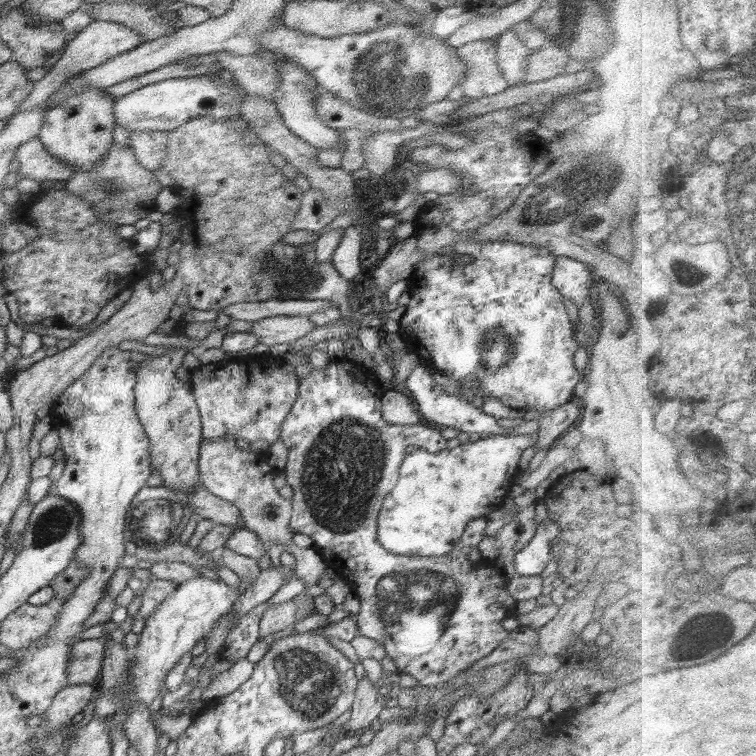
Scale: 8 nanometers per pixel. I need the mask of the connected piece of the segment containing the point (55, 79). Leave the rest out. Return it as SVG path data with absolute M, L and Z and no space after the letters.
M96 20L90 22L86 28L82 29L75 38L73 38L68 44L63 52L63 55L57 60L55 65L48 71L48 73L40 80L34 82L34 89L26 97L26 100L22 102L22 105L16 109L16 112L12 113L10 117L4 119L5 124L8 124L18 112L28 112L32 108L38 108L40 104L44 104L52 94L55 94L55 91L58 88L61 88L62 85L72 77L76 75L78 71L88 71L120 54L126 54L134 48L138 48L140 44L144 42L144 37L136 33L131 28L124 26L124 24L118 24L118 22L108 22L108 20Z

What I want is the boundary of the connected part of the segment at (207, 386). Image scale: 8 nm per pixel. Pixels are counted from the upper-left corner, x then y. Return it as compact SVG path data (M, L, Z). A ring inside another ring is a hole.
M250 358L244 362L211 362L190 370L188 386L194 393L201 416L203 438L232 436L237 440L254 442L266 440L270 446L280 438L282 421L299 395L296 374L268 374L268 370L248 370Z

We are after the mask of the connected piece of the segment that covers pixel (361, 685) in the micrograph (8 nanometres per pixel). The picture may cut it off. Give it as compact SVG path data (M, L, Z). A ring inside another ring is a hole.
M368 677L358 682L355 700L351 707L352 718L347 722L350 725L348 735L361 734L371 727L376 718L379 718L386 701L384 696L378 694L377 690L378 688Z

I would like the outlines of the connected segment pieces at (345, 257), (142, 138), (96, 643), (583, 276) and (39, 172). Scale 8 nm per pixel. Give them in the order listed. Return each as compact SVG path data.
M345 230L342 241L336 248L332 259L332 265L345 279L355 283L361 277L363 270L361 260L363 239L358 230Z
M130 131L129 145L135 150L138 162L146 170L163 170L168 156L167 131Z
M106 638L86 639L74 642L65 673L69 686L96 685L106 651Z
M556 257L551 283L577 307L591 301L594 282L596 280L591 266L569 257Z
M37 136L18 146L16 159L21 165L19 176L32 178L40 183L44 180L67 180L75 173L70 164L48 153Z

